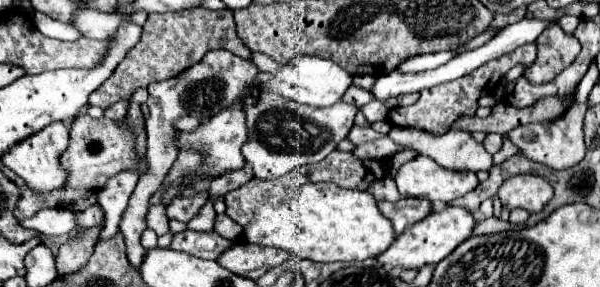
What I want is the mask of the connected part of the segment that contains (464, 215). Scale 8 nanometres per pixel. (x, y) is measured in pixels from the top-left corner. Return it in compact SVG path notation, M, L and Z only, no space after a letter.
M447 206L443 212L429 214L425 220L413 224L403 234L399 234L395 242L383 254L377 256L377 262L383 266L399 266L399 268L413 268L413 270L421 268L423 264L437 264L447 254L451 254L457 248L457 244L461 244L463 240L467 240L467 236L471 236L473 226L475 226L475 218L467 210Z

